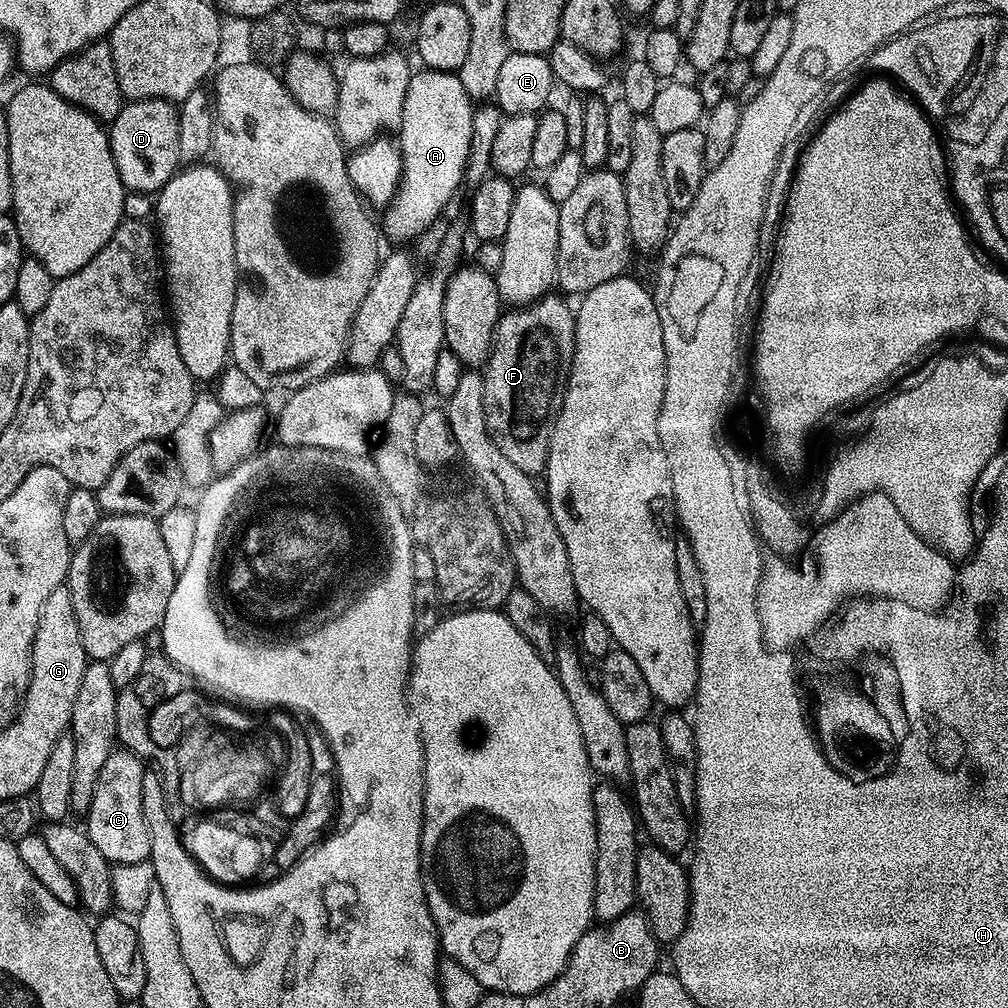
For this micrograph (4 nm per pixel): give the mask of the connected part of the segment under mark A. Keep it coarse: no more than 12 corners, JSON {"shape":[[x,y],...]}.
{"shape":[[413,71],[398,129],[392,240],[420,236],[460,192],[472,97]]}

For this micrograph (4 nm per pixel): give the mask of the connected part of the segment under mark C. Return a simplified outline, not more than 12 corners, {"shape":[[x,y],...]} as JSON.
{"shape":[[114,750],[86,813],[108,863],[150,857],[145,761]]}

